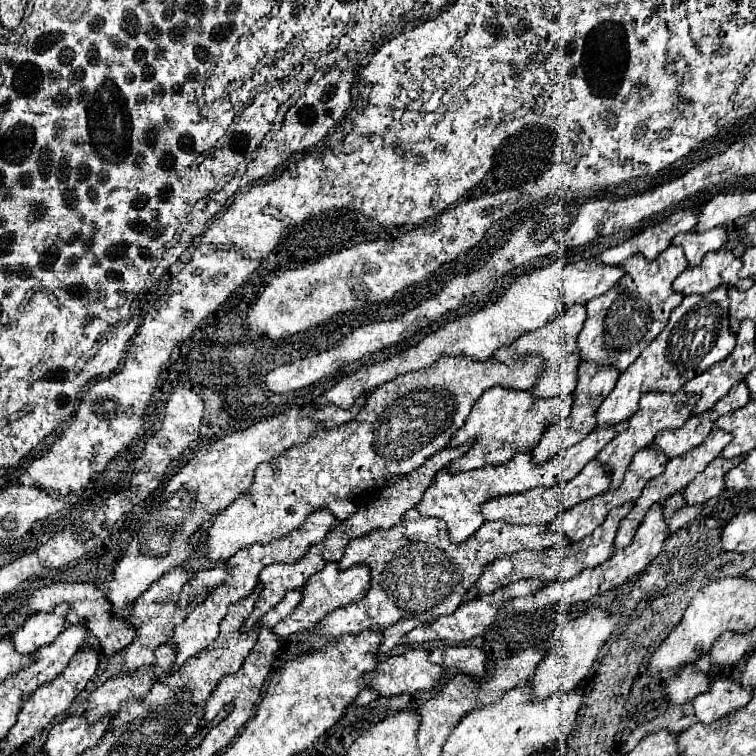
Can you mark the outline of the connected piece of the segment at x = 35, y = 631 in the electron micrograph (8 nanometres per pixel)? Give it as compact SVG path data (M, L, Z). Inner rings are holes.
M56 607L54 613L32 615L22 627L16 629L12 637L16 653L30 655L38 647L50 645L64 629L64 615L66 615L66 607Z

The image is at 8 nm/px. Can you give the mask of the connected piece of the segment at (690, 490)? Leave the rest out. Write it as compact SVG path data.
M716 457L702 473L696 475L696 479L682 491L684 503L686 505L702 505L714 497L718 497L718 493L724 489L722 477L726 471L734 469L744 457L738 459L724 459L724 457Z

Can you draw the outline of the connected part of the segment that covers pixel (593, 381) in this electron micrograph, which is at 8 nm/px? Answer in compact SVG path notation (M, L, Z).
M580 363L578 367L578 381L576 381L576 389L572 393L574 397L574 403L572 403L572 413L570 417L566 419L560 419L560 421L550 421L546 431L542 433L540 437L540 443L538 447L532 451L532 463L538 465L538 463L546 463L550 455L562 451L562 449L568 449L576 443L580 443L592 429L594 429L594 411L602 405L602 401L606 399L606 395L614 389L614 383L618 379L618 371L612 371L612 367L594 367L592 363Z

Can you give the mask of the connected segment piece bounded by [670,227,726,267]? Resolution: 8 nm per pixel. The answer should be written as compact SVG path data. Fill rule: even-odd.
M716 227L714 231L708 231L708 233L682 233L682 235L676 235L670 245L680 245L684 249L684 255L686 255L686 261L690 263L690 267L696 267L708 251L720 249L720 245L724 241L726 241L726 229Z

